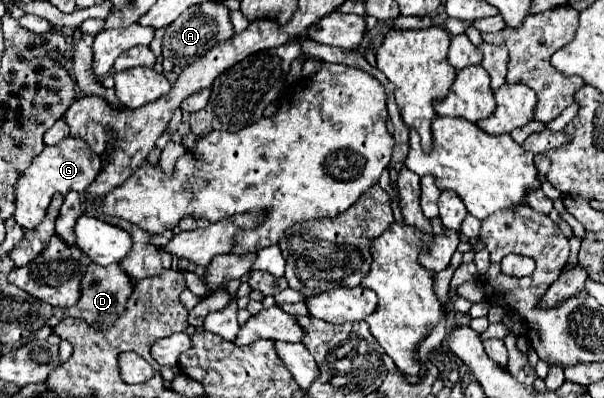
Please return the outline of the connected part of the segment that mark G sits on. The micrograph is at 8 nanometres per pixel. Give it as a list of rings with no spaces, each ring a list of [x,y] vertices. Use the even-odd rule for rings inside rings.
[[[66,137],[54,147],[46,145],[46,149],[32,161],[32,165],[24,171],[22,179],[16,185],[16,223],[24,229],[34,229],[42,223],[42,217],[46,217],[46,209],[52,201],[52,195],[66,195],[68,191],[84,193],[88,185],[96,179],[100,169],[100,155],[96,155],[82,139]]]

